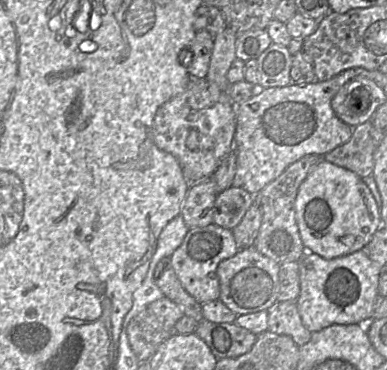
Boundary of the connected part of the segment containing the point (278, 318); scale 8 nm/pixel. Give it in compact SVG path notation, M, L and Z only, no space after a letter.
M277 302L268 311L267 331L278 335L287 335L302 346L311 339L311 332L302 324L295 302Z

